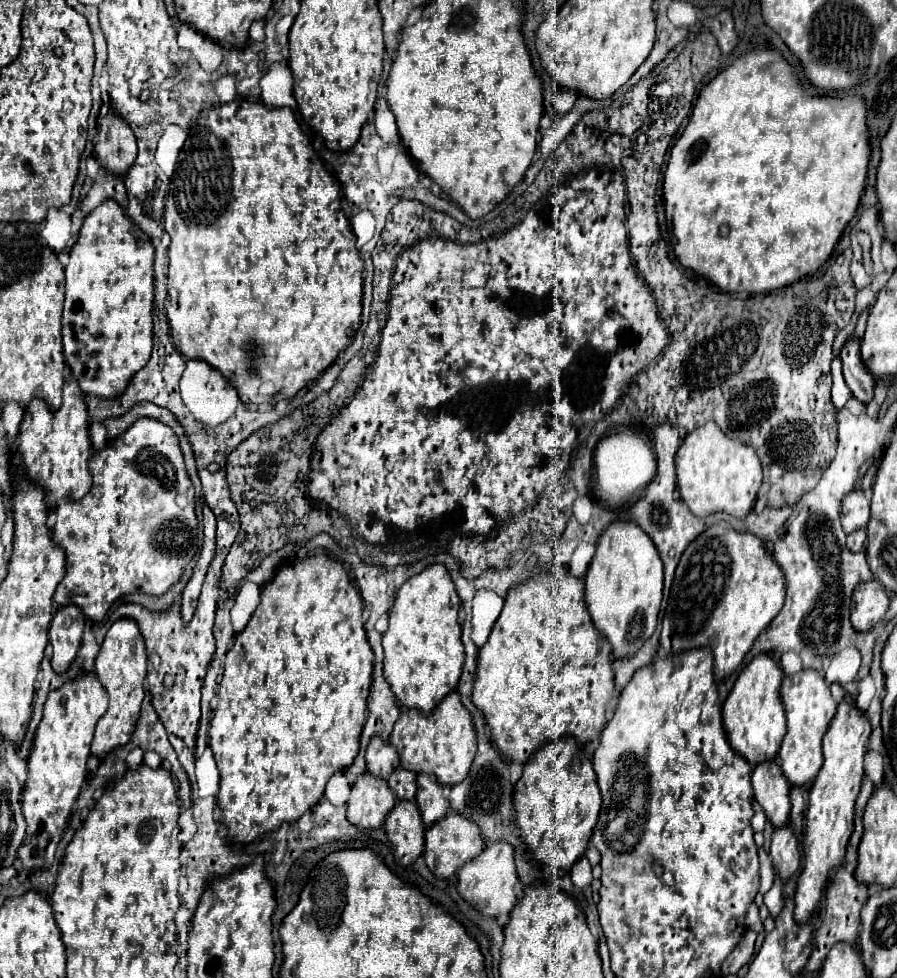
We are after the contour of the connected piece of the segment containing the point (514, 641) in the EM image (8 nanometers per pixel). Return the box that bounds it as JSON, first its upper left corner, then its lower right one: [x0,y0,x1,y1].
[471,568,613,764]

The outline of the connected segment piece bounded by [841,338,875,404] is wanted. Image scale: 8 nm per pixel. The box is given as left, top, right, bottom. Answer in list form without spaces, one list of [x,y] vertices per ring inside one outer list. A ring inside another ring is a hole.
[[[851,338],[843,344],[841,364],[843,364],[845,382],[851,388],[853,396],[857,400],[861,400],[863,404],[871,402],[875,380],[871,378],[867,368],[863,368],[863,362],[861,362],[861,356],[859,356],[859,338]]]

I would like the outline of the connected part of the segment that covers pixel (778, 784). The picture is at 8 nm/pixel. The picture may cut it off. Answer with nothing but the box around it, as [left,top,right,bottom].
[753,760,791,828]

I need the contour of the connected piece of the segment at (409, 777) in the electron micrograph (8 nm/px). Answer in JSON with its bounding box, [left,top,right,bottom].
[387,768,417,800]

